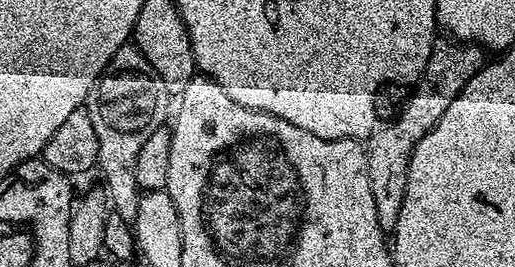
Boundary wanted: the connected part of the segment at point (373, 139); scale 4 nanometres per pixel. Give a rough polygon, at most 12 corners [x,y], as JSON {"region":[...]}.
{"region":[[439,38],[402,112],[364,143],[382,230],[404,205],[416,145],[484,66]]}

